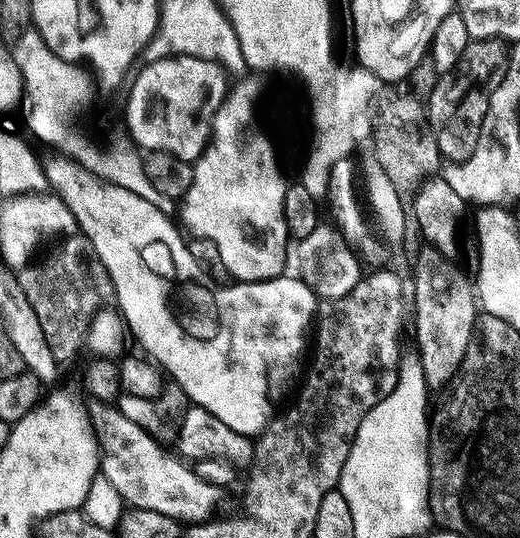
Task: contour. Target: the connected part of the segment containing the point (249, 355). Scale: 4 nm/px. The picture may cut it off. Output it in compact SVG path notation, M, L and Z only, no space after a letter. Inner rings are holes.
M57 155L54 159L45 159L43 168L48 186L53 188L57 196L66 203L67 209L74 215L74 221L77 222L80 234L85 235L91 241L99 259L106 266L107 273L110 274L110 279L113 282L113 294L115 302L118 303L116 303L116 306L122 313L128 334L132 338L134 335L137 338L138 345L146 351L142 352L161 368L174 384L181 387L192 406L201 406L203 409L209 410L211 414L214 414L236 433L250 437L260 436L265 428L269 426L269 420L274 418L275 410L273 411L273 406L284 397L285 390L292 385L293 378L296 377L297 370L301 367L301 358L305 355L305 338L308 335L310 338L311 328L314 326L315 316L319 311L319 299L313 294L311 288L303 280L289 273L282 273L276 279L264 279L258 283L233 281L228 285L214 287L210 286L208 282L206 282L207 284L200 283L197 279L206 278L206 268L198 263L195 257L191 257L191 249L186 236L179 230L178 224L176 222L173 224L174 220L159 209L155 209L155 205L150 205L148 201L143 201L143 197L138 197L136 193L130 193L128 189L123 189L123 185L115 185L106 181L106 179L101 179L96 173L90 171L84 162L76 163L73 159L64 159L63 156Z

